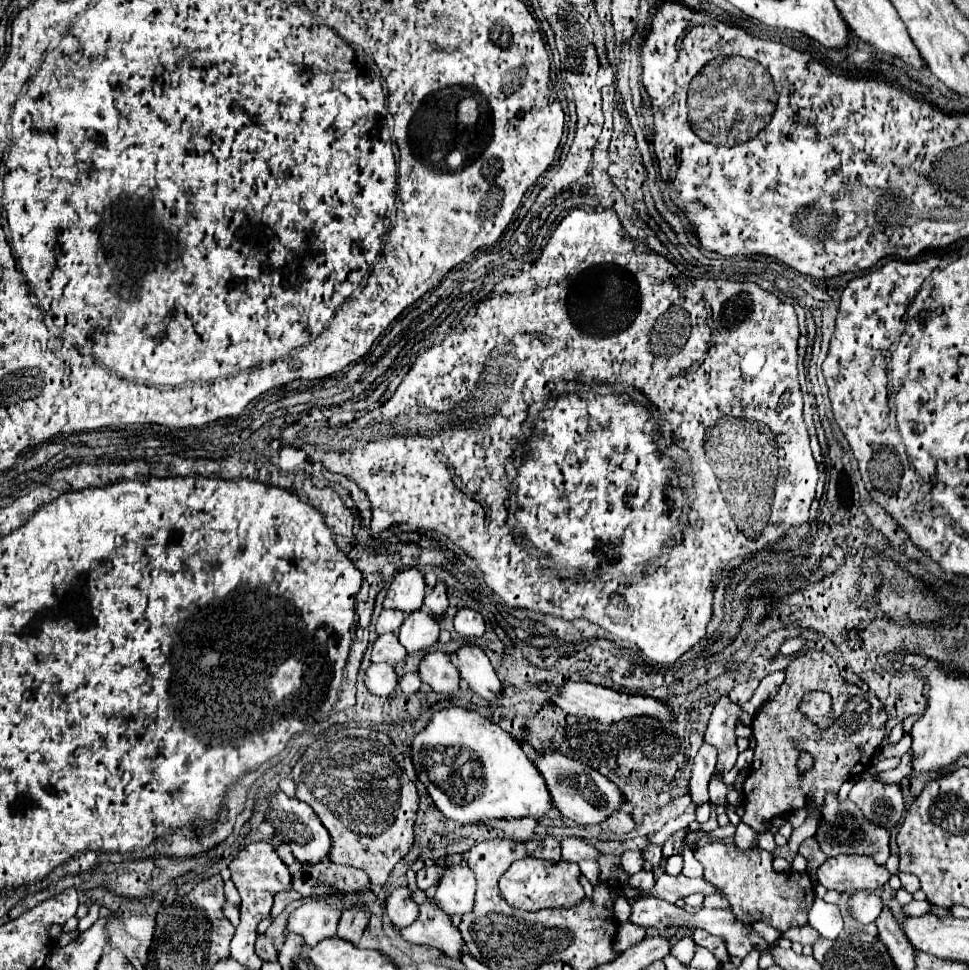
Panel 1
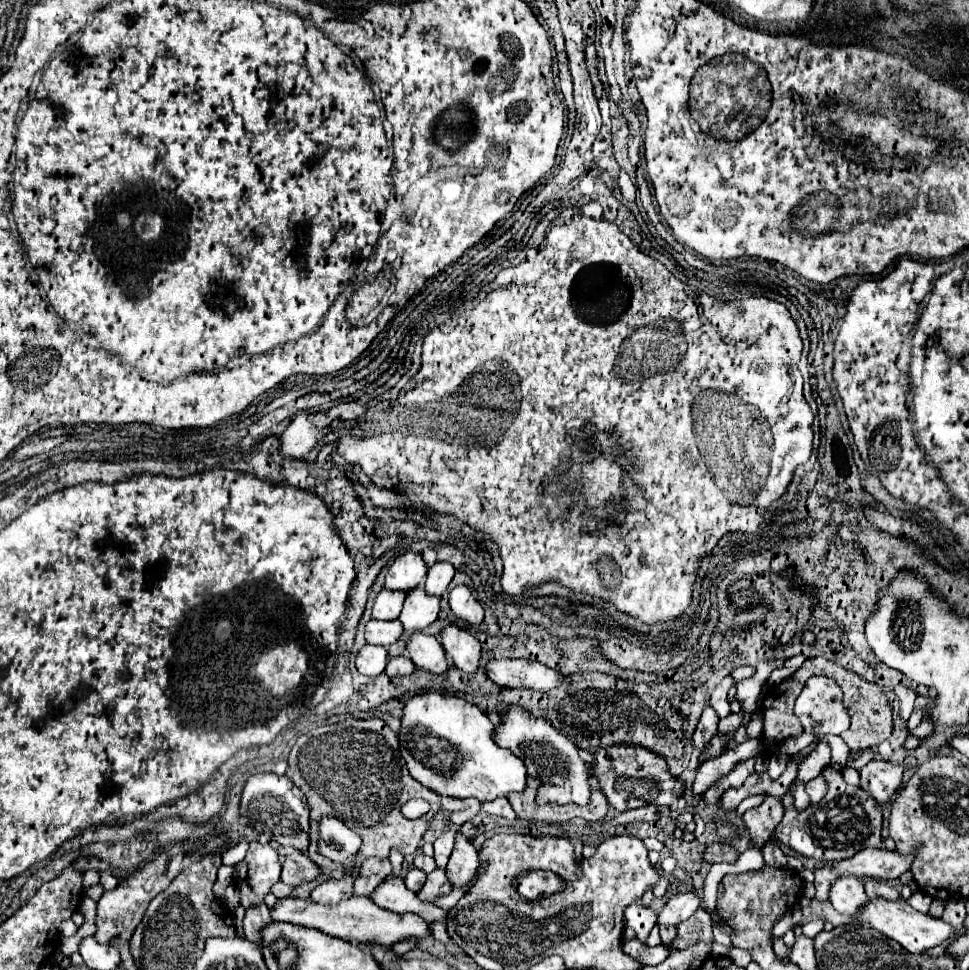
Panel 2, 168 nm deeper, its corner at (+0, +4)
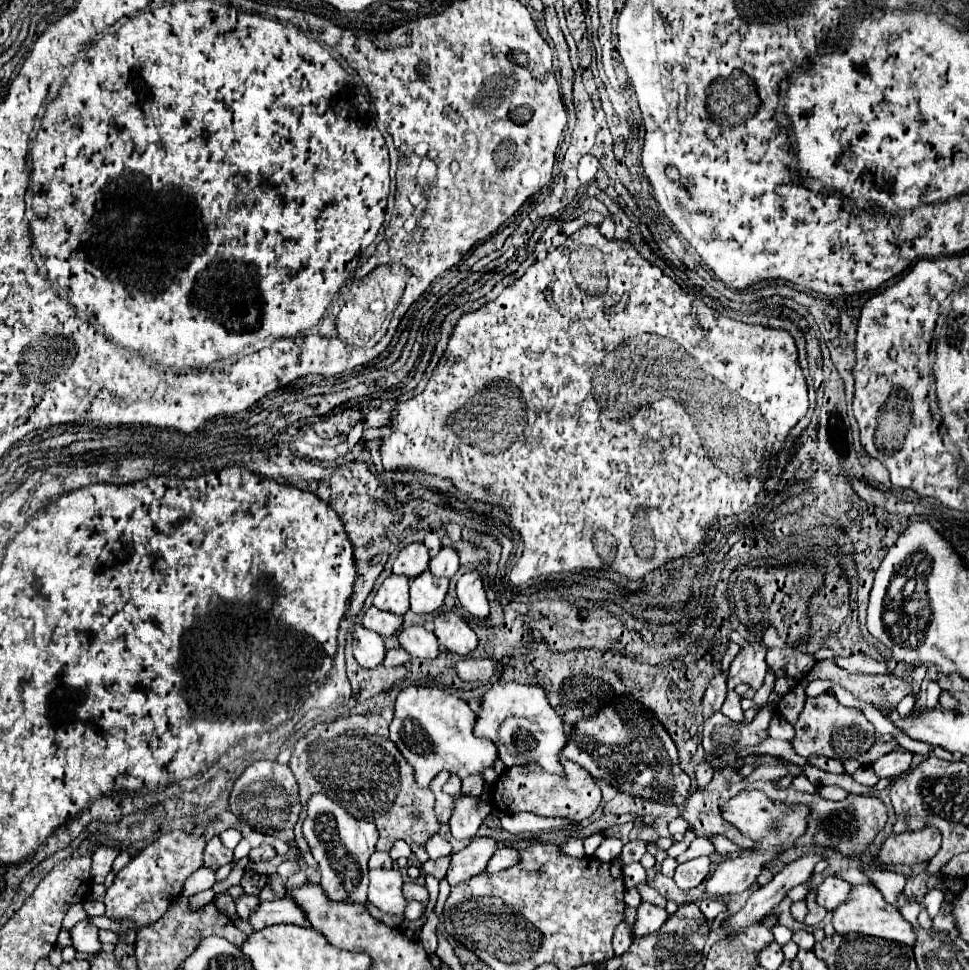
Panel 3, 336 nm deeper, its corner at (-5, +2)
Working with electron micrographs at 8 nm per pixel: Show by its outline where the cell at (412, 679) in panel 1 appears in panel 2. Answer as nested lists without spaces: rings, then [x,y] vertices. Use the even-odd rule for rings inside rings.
[[[393,656],[393,658],[389,658],[387,668],[385,668],[385,672],[387,672],[389,676],[411,674],[413,670],[415,670],[415,664],[411,664],[411,660],[405,658],[405,656]]]

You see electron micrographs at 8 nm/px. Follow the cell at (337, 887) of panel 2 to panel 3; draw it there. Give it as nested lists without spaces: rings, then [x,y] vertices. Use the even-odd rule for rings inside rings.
[[[314,794],[308,802],[308,818],[302,832],[310,844],[314,860],[326,860],[322,864],[322,890],[332,902],[356,902],[366,904],[368,888],[368,858],[374,852],[378,830],[372,822],[352,818],[342,806],[332,802],[324,794]]]

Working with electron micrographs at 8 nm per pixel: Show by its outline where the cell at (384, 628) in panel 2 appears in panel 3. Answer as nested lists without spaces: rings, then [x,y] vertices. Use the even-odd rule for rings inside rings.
[[[374,606],[364,614],[362,624],[366,630],[372,630],[376,634],[380,634],[382,638],[390,638],[394,636],[400,628],[402,628],[402,616],[396,614],[388,614],[384,610],[376,610]]]

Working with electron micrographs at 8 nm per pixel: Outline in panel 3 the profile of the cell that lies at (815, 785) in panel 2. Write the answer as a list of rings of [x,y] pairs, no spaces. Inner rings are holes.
[[[820,786],[820,788],[818,788],[818,794],[820,794],[822,798],[830,798],[830,800],[846,798],[846,790],[842,790],[840,786]]]

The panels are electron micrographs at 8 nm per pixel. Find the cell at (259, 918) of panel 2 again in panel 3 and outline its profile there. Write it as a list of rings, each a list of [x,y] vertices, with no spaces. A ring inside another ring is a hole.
[[[242,896],[242,898],[236,902],[236,910],[238,910],[238,916],[240,916],[242,920],[250,918],[252,912],[254,912],[254,908],[258,908],[258,906],[260,906],[260,898],[258,898],[258,896]]]

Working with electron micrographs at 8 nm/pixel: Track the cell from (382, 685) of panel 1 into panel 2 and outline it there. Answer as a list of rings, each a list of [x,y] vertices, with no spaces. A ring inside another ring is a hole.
[[[363,644],[357,652],[355,666],[365,676],[379,676],[387,664],[387,650],[383,646]]]

